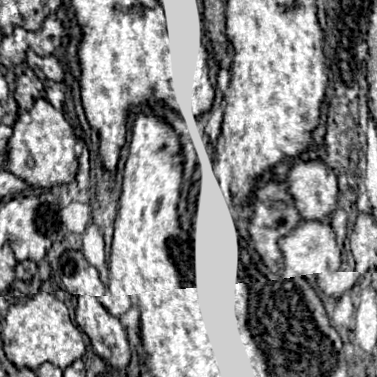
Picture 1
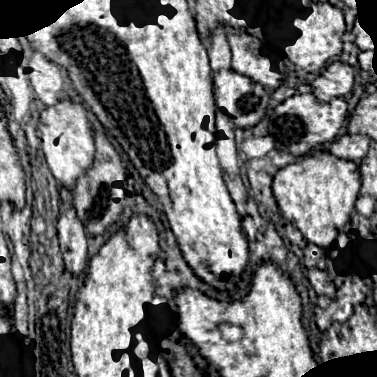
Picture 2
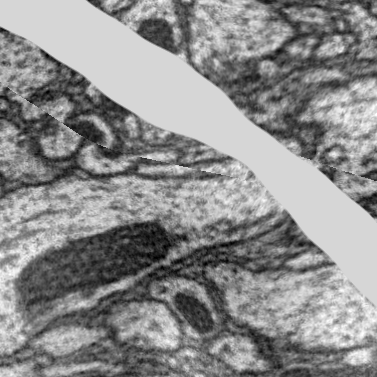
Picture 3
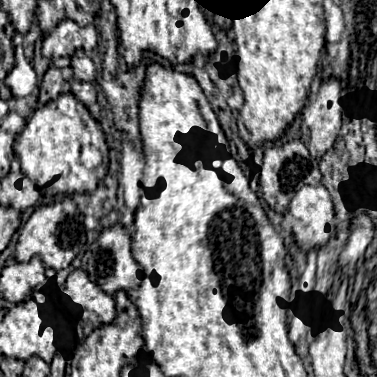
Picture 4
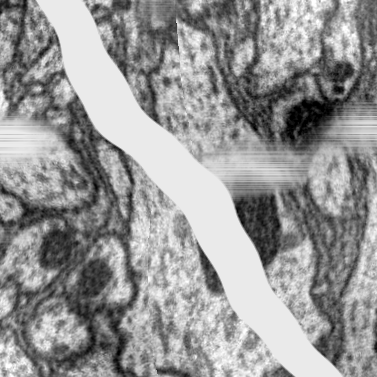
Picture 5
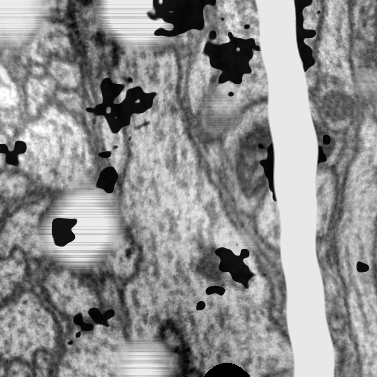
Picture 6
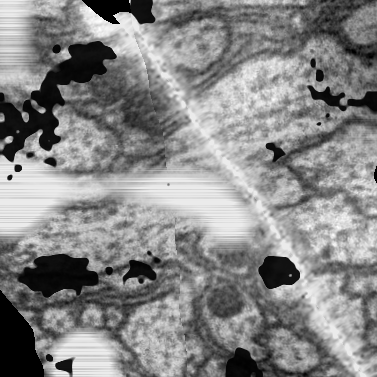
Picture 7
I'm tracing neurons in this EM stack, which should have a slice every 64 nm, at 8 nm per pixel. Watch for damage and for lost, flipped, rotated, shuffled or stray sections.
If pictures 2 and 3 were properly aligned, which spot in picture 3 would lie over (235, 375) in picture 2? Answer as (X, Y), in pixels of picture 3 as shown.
(376, 158)

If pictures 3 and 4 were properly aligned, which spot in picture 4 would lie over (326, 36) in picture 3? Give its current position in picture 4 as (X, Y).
(73, 73)

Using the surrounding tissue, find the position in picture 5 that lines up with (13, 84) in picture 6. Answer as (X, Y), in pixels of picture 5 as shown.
(6, 104)

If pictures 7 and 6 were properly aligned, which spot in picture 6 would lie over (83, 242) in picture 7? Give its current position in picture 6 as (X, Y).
(146, 73)

